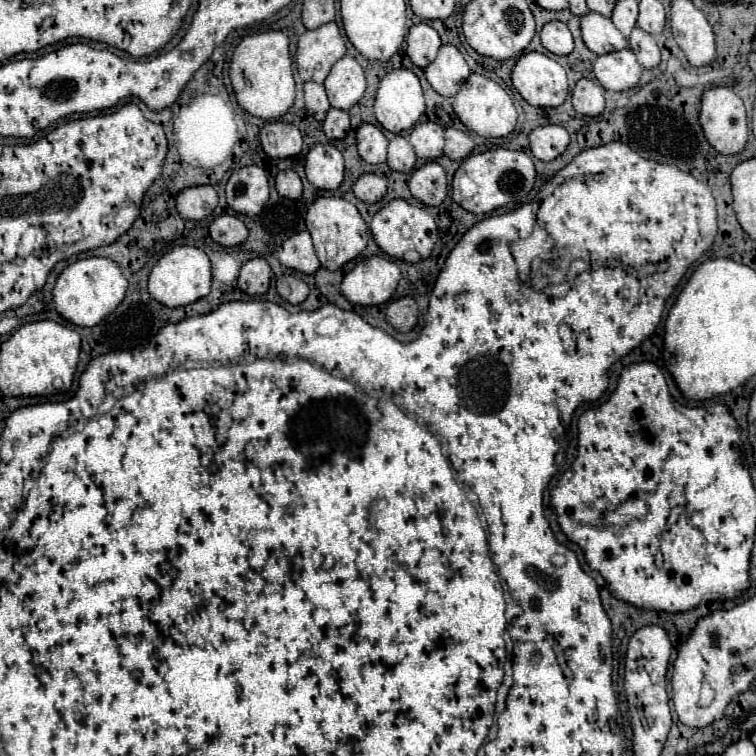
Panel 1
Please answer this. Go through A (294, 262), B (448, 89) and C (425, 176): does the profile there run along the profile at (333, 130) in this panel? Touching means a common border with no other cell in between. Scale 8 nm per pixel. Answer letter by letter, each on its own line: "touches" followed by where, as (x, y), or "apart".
A: apart
B: apart
C: apart

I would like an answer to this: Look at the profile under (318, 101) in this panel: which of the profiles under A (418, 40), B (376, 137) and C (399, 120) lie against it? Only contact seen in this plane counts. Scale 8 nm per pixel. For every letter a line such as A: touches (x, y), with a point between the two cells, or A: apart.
A: apart
B: apart
C: apart

